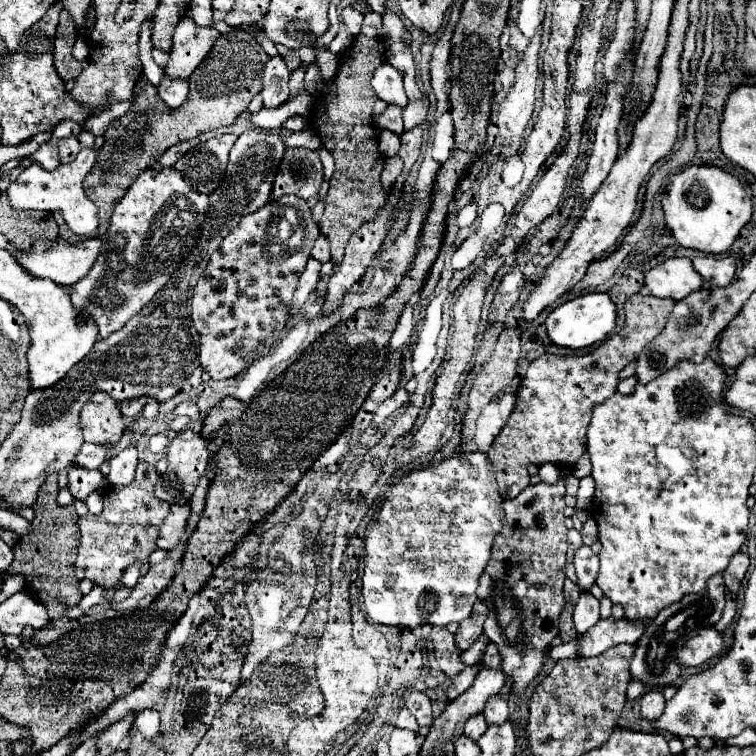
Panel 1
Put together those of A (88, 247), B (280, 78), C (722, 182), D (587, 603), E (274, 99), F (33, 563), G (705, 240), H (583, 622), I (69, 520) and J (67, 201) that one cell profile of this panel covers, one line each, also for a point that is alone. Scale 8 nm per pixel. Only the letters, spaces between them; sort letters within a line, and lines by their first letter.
A
B E
C G
D H
F I
J

